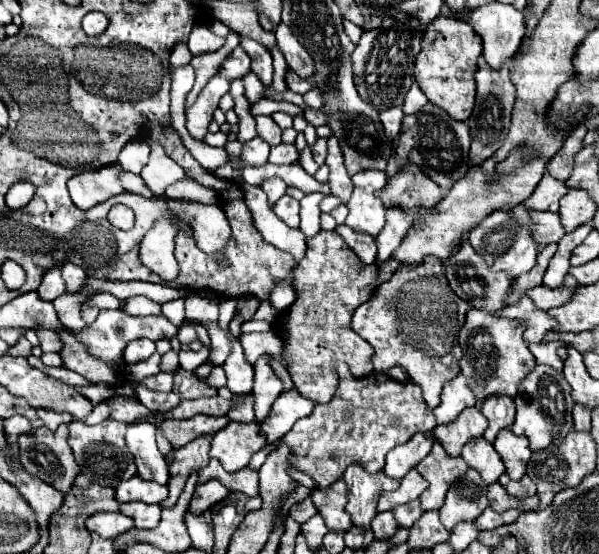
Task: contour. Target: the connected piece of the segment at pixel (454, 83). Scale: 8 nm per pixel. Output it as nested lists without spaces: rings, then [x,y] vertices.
[[[439,16],[425,28],[421,52],[415,60],[415,80],[431,104],[445,110],[453,120],[467,120],[473,110],[475,100],[475,80],[473,72],[477,58],[481,54],[481,38],[471,30],[471,26],[459,18]]]

